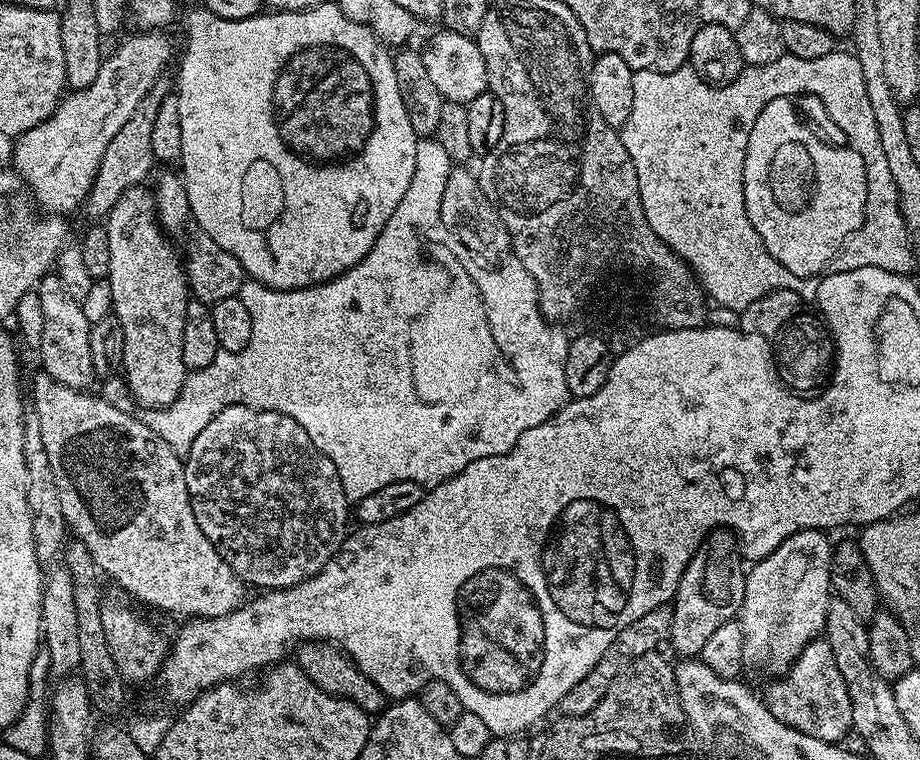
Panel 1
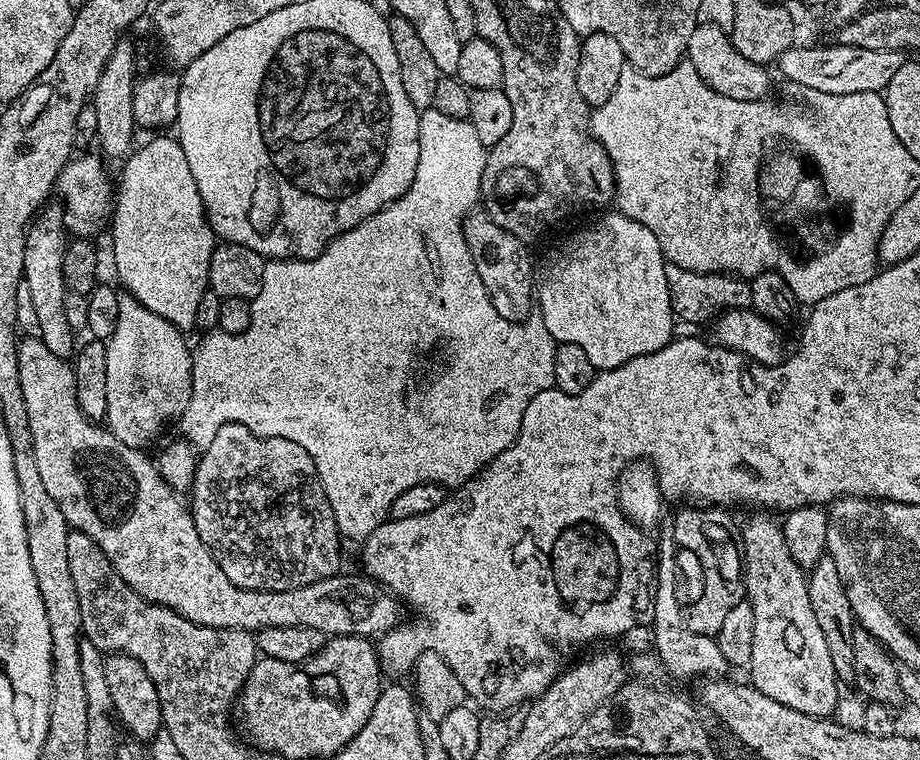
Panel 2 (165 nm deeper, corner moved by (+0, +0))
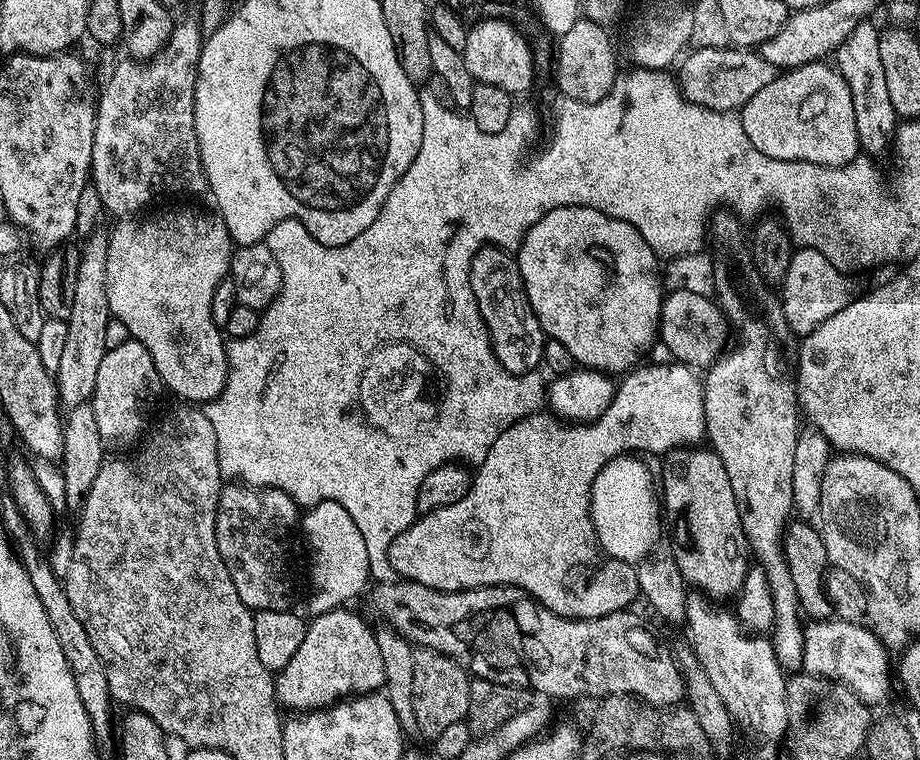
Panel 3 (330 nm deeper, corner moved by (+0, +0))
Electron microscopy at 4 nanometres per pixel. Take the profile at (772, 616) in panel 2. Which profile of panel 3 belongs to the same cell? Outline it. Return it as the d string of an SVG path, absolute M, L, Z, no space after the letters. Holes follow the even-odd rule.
M732 351L721 355L711 368L703 373L704 386L704 431L711 451L722 458L722 466L726 466L726 474L730 474L730 490L734 490L734 498L738 502L740 525L744 531L744 539L755 563L763 568L770 584L770 594L774 604L774 627L770 633L776 657L785 669L799 669L804 663L804 628L800 605L796 603L794 578L790 578L790 570L784 557L784 533L793 515L792 507L792 474L794 472L794 446L798 435L798 397L796 384L788 384L788 380L776 380L776 376L760 376L760 368L756 368L756 360L740 360Z

